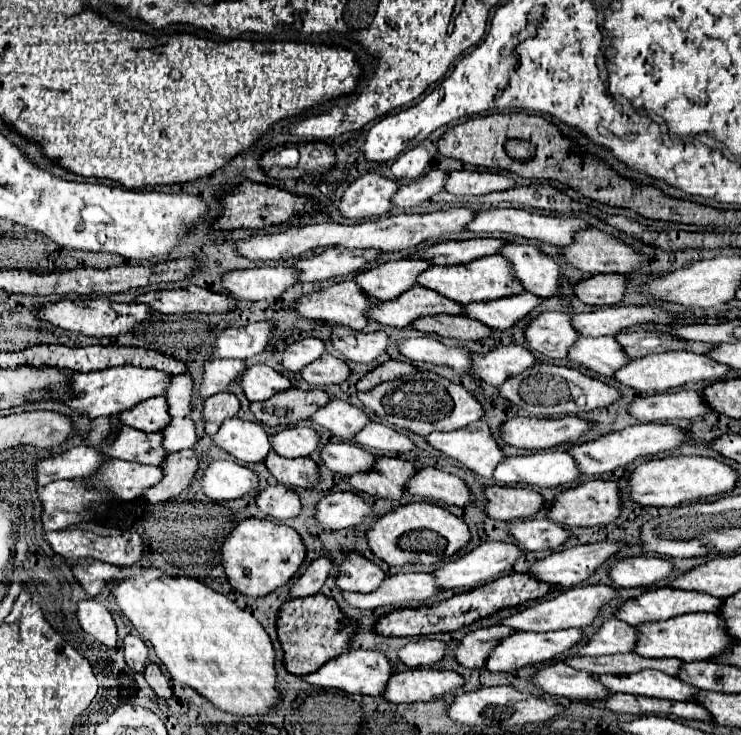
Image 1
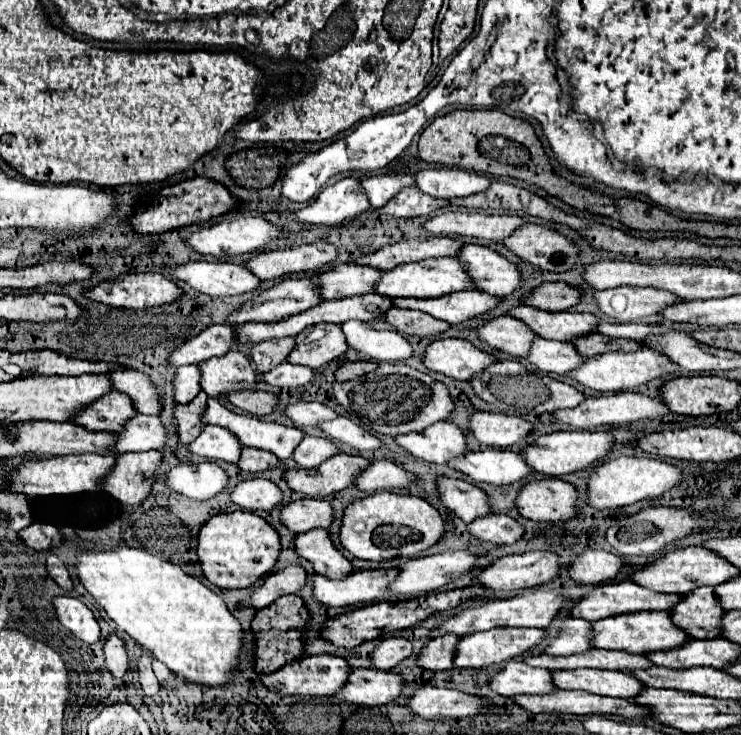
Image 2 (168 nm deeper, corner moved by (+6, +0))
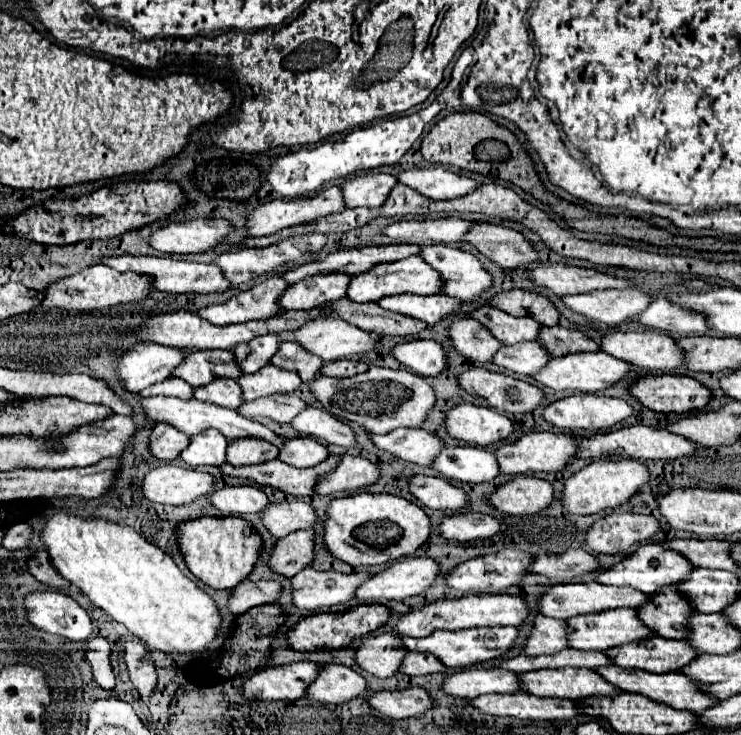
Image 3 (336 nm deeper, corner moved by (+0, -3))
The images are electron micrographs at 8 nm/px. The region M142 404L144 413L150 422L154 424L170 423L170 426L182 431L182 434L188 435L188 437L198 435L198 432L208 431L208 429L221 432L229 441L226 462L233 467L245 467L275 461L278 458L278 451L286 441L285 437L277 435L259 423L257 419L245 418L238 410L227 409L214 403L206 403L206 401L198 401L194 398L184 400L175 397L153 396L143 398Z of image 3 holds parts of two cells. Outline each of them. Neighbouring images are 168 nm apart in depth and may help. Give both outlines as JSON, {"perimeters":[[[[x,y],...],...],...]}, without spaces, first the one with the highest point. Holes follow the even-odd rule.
{"perimeters":[[[[153,396],[143,398],[142,404],[144,413],[150,422],[154,424],[160,422],[170,423],[170,426],[176,428],[178,431],[182,431],[182,434],[188,435],[188,437],[198,435],[198,432],[213,429],[221,432],[229,442],[254,437],[254,439],[263,439],[275,445],[275,447],[281,448],[282,444],[285,444],[286,441],[285,437],[277,435],[277,433],[274,433],[271,429],[259,423],[257,419],[245,418],[238,410],[227,409],[226,407],[217,406],[214,403],[206,403],[206,401],[198,401],[194,398],[184,400],[175,397]]],[[[237,439],[229,442],[226,452],[226,462],[233,467],[263,464],[275,461],[280,448],[263,439]]]]}

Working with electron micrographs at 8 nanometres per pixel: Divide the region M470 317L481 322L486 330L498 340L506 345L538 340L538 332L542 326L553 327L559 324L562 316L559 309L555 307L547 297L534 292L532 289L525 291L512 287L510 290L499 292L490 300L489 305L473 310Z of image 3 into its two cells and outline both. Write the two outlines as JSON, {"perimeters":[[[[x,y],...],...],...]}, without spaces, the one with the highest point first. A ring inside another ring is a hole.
{"perimeters":[[[[513,286],[510,290],[495,294],[489,304],[513,315],[513,317],[531,316],[546,327],[559,324],[559,320],[562,318],[559,309],[547,297],[530,288],[525,291]]],[[[490,304],[473,310],[469,315],[477,322],[481,322],[498,342],[506,345],[538,340],[538,332],[543,326],[531,316],[513,317]]]]}

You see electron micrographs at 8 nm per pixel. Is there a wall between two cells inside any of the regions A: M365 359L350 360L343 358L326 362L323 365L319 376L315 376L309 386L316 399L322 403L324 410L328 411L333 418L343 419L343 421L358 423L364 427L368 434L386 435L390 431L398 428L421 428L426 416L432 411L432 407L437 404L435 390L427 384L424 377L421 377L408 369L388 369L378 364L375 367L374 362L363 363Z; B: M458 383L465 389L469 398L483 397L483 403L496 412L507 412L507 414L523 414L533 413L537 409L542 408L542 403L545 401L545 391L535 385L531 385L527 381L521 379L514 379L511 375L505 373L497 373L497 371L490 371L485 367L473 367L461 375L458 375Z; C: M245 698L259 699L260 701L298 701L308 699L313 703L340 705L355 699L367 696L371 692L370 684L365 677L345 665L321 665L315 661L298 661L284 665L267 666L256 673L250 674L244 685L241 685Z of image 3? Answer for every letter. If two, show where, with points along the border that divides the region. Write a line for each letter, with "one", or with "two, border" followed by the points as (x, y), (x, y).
A: two, border (370, 363), (363, 372), (348, 377), (333, 377), (319, 374)
B: one
C: two, border (324, 665), (318, 675), (308, 685), (303, 696), (304, 698)

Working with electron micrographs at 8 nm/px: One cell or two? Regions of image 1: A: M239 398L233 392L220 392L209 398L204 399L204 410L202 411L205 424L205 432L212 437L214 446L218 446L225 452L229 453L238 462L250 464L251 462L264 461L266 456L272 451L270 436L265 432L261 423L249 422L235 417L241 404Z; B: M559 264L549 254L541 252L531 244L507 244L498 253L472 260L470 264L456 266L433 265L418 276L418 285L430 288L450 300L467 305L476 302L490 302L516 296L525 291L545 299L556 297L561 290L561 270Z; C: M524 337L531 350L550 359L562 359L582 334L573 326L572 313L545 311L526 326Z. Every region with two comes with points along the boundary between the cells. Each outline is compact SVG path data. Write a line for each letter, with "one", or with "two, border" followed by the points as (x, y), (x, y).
A: two, border (234, 417), (228, 417), (212, 437)
B: two, border (498, 254), (503, 255), (512, 263), (513, 272), (525, 290)
C: one

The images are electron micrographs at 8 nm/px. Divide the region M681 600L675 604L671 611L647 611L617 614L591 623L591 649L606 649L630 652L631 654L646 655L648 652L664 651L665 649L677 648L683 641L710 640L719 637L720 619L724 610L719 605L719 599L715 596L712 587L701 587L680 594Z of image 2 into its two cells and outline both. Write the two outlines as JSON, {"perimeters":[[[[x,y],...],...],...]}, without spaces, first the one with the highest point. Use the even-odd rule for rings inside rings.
{"perimeters":[[[[701,587],[680,594],[681,600],[671,608],[672,623],[690,639],[710,640],[719,637],[724,610],[712,587]]],[[[647,611],[617,614],[591,623],[591,649],[606,649],[646,655],[648,652],[677,648],[690,636],[672,623],[670,611]]]]}

